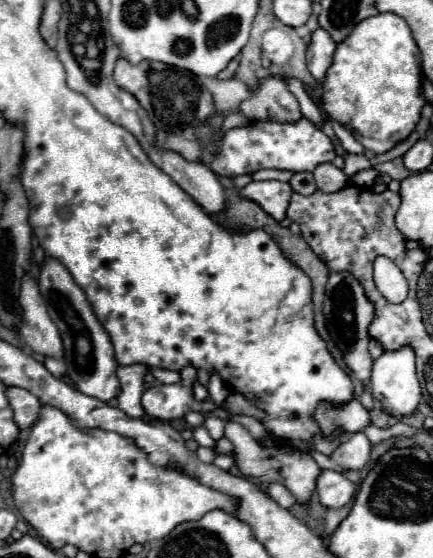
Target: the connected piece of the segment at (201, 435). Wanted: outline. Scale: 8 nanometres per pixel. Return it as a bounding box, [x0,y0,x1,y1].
[193,426,215,448]

